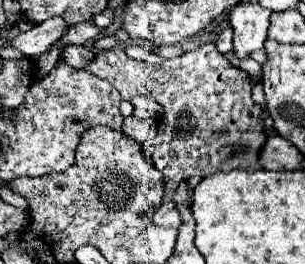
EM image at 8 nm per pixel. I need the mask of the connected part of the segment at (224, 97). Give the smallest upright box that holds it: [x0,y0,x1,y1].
[85,45,265,227]

